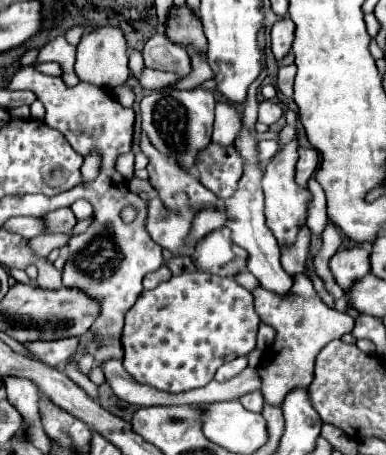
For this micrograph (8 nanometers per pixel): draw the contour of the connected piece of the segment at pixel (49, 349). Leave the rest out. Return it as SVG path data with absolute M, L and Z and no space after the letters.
M69 337L69 339L59 339L59 341L33 341L33 343L23 343L23 345L39 361L53 367L61 367L77 351L79 339Z

